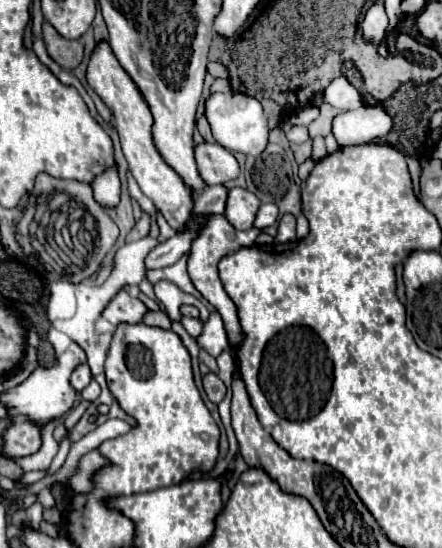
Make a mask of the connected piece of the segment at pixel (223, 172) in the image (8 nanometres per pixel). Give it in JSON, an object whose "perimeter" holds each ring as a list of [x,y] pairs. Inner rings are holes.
{"perimeter":[[[203,142],[195,146],[195,162],[205,186],[225,184],[239,176],[239,164],[235,156],[219,144]]]}

